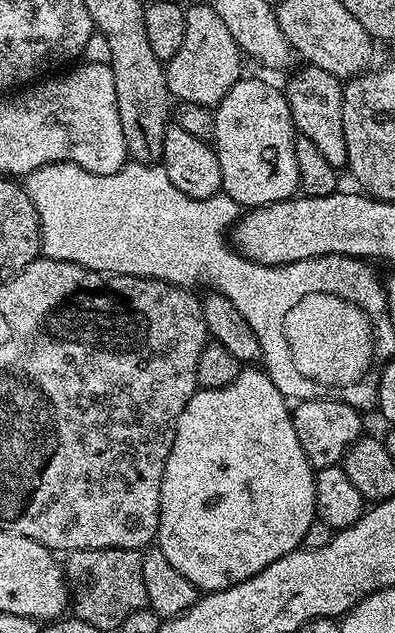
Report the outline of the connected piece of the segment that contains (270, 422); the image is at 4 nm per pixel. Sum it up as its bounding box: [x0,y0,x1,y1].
[157,367,317,593]

